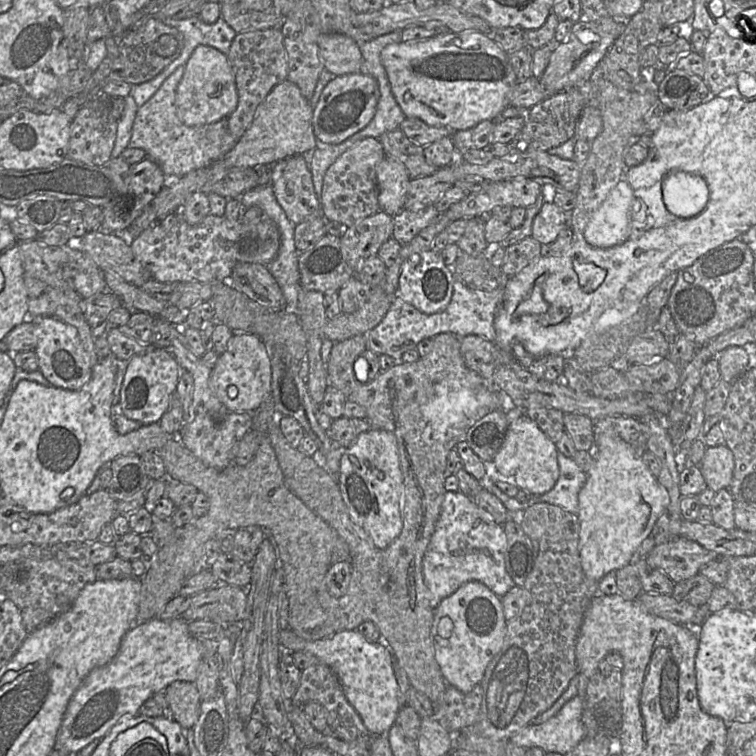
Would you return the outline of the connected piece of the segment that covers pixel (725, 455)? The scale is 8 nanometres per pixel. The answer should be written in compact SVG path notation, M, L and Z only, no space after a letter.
M725 444L706 447L703 459L699 464L707 486L715 492L723 488L729 489L734 467L733 453Z

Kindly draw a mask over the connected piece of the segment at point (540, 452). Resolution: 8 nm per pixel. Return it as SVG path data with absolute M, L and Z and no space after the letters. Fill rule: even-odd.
M511 406L505 410L508 428L504 442L496 454L492 465L496 471L531 496L541 496L549 492L559 478L556 444L532 421L524 409Z

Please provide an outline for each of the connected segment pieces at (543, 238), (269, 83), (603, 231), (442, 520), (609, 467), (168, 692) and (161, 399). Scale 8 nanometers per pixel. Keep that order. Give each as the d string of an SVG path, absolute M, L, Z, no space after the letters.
M544 203L534 218L531 237L541 245L550 245L556 241L566 224L566 213L553 203Z
M273 27L236 34L227 59L235 77L238 94L237 108L227 117L227 126L230 135L238 142L253 122L257 107L276 85L287 79L287 54L281 29Z
M625 181L609 192L584 230L585 241L596 248L610 248L625 242L631 234L632 188Z
M446 491L440 517L423 559L424 582L432 609L455 593L463 584L478 581L498 597L505 596L516 584L505 565L507 538L492 516L462 492Z
M600 436L597 445L593 449L594 461L590 470L587 472L587 480L578 494L578 520L579 520L579 554L582 569L587 578L599 582L601 578L611 571L617 571L628 564L632 563L637 554L643 551L643 542L647 539L665 508L665 492L660 486L658 479L650 472L647 465L643 462L642 457L638 457L631 445L614 436Z
M174 681L163 691L171 718L183 729L193 729L200 715L200 696L195 683Z
M150 349L144 354L133 356L127 364L121 385L119 412L142 425L159 423L176 391L179 377L180 366L166 349Z

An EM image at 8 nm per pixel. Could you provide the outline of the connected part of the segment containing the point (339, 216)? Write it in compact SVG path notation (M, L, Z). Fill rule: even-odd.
M365 138L342 153L329 167L320 197L321 211L327 221L350 228L380 211L376 169L385 153L377 138Z

